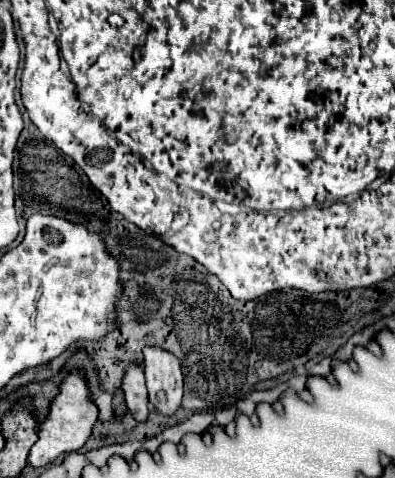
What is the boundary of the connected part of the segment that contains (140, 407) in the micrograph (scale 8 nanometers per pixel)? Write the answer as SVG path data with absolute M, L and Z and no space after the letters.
M131 363L131 365L125 367L121 391L125 395L125 401L127 401L127 407L129 407L131 415L139 423L147 421L147 415L149 415L149 399L147 399L145 375L143 375L143 367L141 365Z

